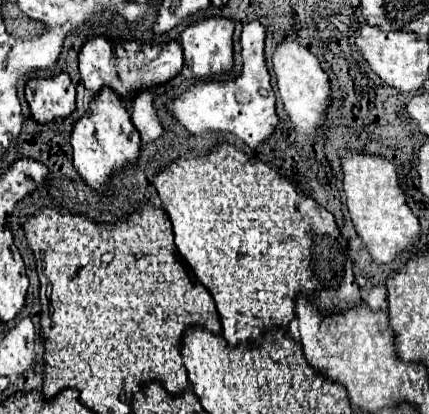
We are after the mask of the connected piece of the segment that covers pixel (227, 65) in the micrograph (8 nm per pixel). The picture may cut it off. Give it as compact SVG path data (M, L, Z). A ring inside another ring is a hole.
M210 18L198 24L188 26L180 40L184 48L184 70L188 78L208 78L230 72L234 68L234 48L232 48L232 32L234 24L226 18Z

